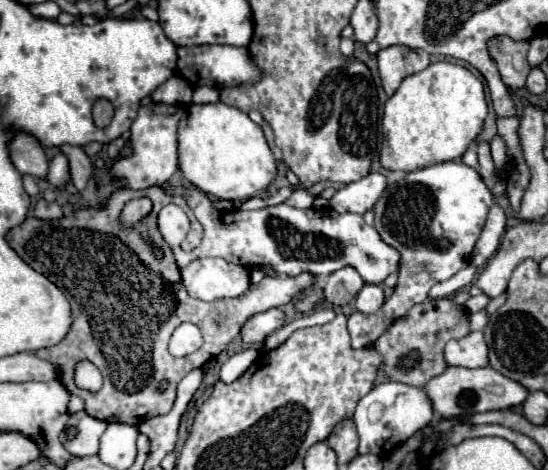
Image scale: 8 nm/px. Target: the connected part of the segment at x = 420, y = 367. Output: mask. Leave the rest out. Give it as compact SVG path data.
M452 298L426 300L422 304L412 306L408 314L396 320L386 334L382 334L374 348L382 354L384 364L382 370L392 382L402 382L408 386L426 386L428 380L442 374L446 370L444 362L444 346L448 340L460 340L470 334L468 326L468 310L458 306Z

